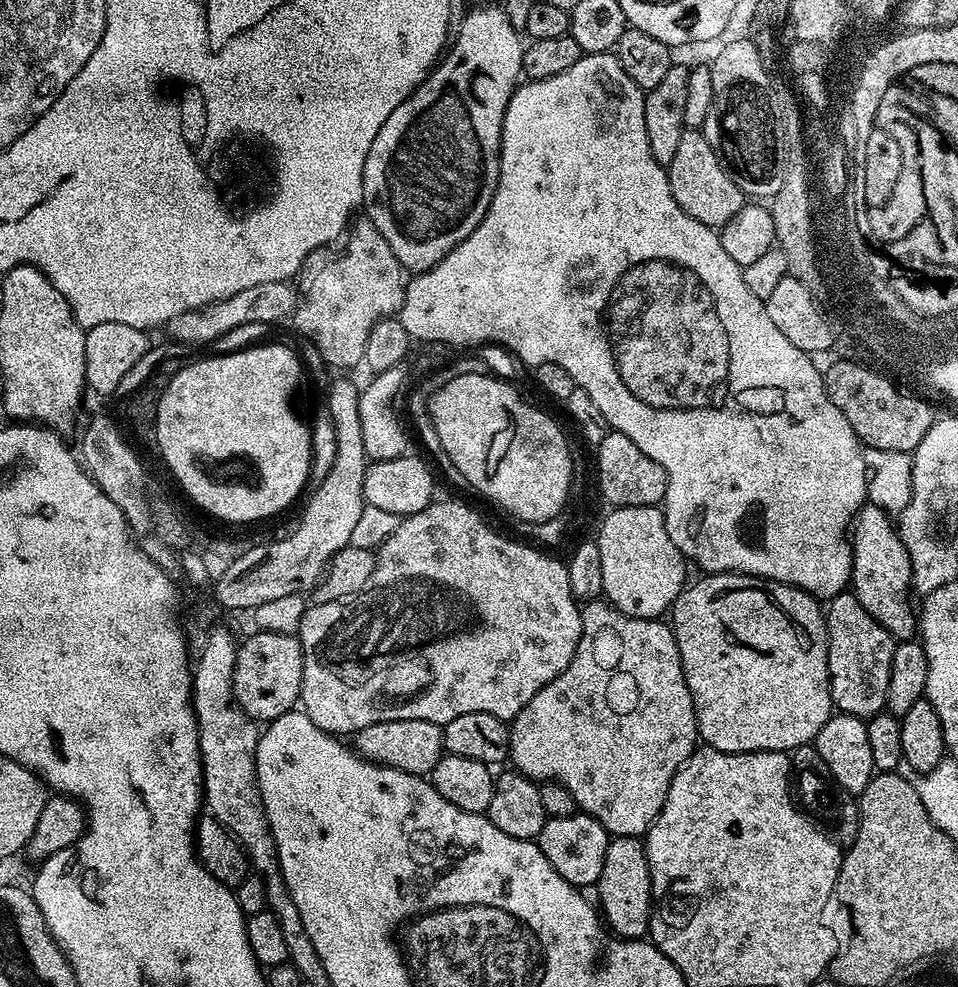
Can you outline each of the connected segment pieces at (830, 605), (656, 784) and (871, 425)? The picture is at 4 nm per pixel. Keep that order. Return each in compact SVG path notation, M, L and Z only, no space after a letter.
M851 590L839 592L837 596L833 596L827 601L826 619L828 622L828 681L830 682L833 709L835 709L837 713L845 716L857 716L859 720L867 722L872 716L878 715L879 712L885 711L888 707L888 703L886 702L886 690L890 690L890 662L894 662L894 650L898 642L881 624L876 622L874 618L870 618L870 614L866 612L866 606L862 606L862 602L858 602L856 593Z
M603 599L594 600L583 605L580 617L582 618L582 634L578 638L578 650L574 650L574 658L554 682L546 682L526 706L510 722L510 746L508 755L510 764L515 771L537 782L551 782L560 784L570 794L574 794L577 809L592 816L607 830L609 837L635 836L643 837L650 825L658 818L662 806L666 802L666 794L670 790L670 782L676 777L676 771L685 764L698 747L698 733L696 731L696 715L694 702L690 698L690 690L686 686L684 671L680 665L680 651L676 635L663 619L643 620L622 614Z
M841 358L835 361L824 370L822 382L827 390L828 400L842 410L861 445L878 450L898 450L909 454L915 452L922 438L926 438L938 419L937 413L932 413L931 406L916 396L899 392L904 390L897 387L883 371L867 363Z

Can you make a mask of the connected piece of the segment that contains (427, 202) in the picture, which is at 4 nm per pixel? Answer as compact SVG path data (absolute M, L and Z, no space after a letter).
M484 4L474 8L455 29L454 39L436 67L406 102L382 122L382 130L378 130L378 138L374 138L362 170L363 215L386 238L401 267L412 274L425 272L442 262L450 250L476 229L478 222L486 218L498 186L504 111L524 70L526 44L518 29L510 26L503 7Z

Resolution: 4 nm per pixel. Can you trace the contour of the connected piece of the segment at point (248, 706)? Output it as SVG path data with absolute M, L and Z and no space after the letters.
M261 630L253 631L253 633L253 636L248 636L245 640L241 639L236 649L232 693L238 707L250 719L257 722L271 722L297 707L302 686L302 666L304 665L302 646L299 639L290 633L272 633Z

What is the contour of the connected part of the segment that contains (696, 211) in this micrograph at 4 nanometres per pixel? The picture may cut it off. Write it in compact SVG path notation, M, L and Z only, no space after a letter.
M685 130L678 142L678 151L674 154L674 162L666 166L670 190L674 194L674 202L690 214L698 222L708 228L719 230L723 228L738 210L742 210L746 203L744 191L735 184L727 168L720 163L720 156L710 146L703 131Z

